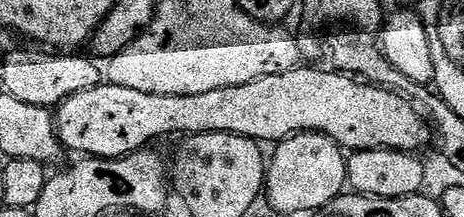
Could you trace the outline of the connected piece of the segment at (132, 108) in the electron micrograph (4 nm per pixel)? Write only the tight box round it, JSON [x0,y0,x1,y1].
[54,64,430,158]

